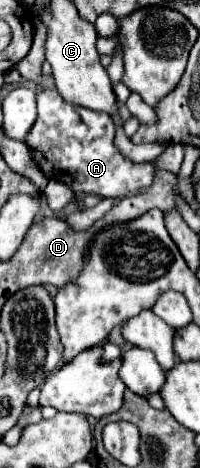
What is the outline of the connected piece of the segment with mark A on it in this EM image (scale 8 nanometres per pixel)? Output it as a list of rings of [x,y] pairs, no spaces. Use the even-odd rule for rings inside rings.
[[[45,88],[37,94],[37,120],[25,136],[29,148],[31,164],[43,172],[45,178],[53,176],[65,182],[75,194],[97,194],[101,198],[113,196],[123,198],[127,194],[137,194],[153,182],[155,168],[165,168],[173,174],[179,172],[183,162],[183,146],[171,144],[155,160],[147,164],[135,164],[125,158],[113,144],[115,124],[105,112],[91,112],[87,108],[73,106],[61,98],[57,90]]]

